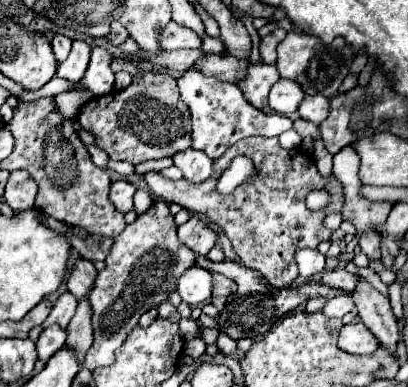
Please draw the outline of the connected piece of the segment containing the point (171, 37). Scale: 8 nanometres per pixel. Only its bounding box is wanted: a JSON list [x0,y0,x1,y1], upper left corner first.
[160,22,202,50]

